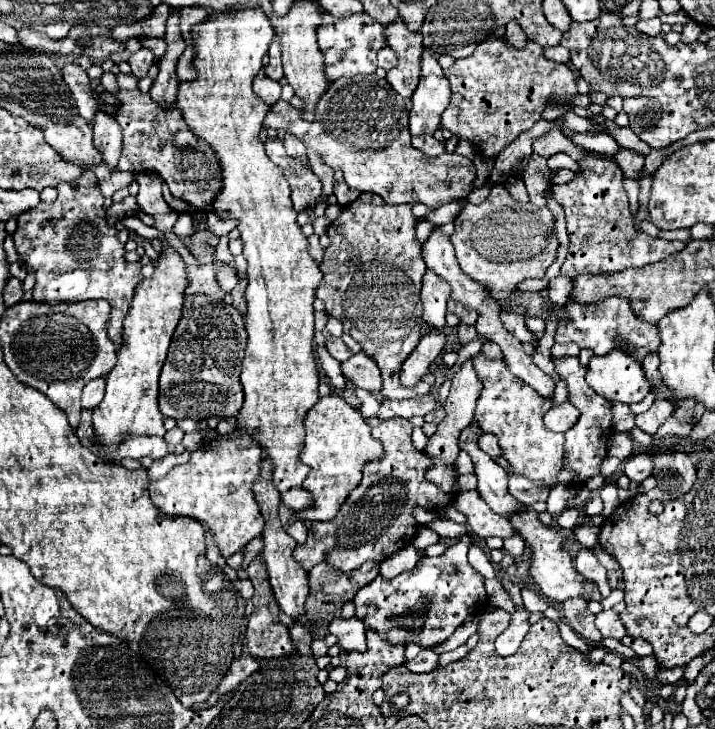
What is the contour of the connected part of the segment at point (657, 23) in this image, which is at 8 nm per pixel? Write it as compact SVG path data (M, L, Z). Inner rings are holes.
M654 17L654 19L648 19L648 21L638 21L636 23L636 29L640 31L640 33L646 33L646 35L650 35L650 37L658 37L660 35L660 27L662 27L662 21L658 19L658 17Z

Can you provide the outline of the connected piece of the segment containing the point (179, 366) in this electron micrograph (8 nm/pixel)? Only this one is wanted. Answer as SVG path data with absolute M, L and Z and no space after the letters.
M186 295L182 319L172 335L166 363L160 373L158 405L170 419L236 417L244 403L238 373L246 349L244 315L226 301L210 301L208 295Z

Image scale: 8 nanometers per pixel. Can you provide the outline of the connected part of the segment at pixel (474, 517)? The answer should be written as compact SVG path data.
M470 489L470 491L460 491L458 493L458 501L454 503L454 507L464 513L468 517L468 525L470 525L470 531L476 533L478 537L502 537L502 539L508 539L508 537L514 537L514 535L520 535L512 523L504 517L498 517L480 497L478 497L478 491L476 489Z

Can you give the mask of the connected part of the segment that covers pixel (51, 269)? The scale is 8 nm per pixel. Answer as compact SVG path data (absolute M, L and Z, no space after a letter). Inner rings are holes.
M84 173L72 183L58 185L58 199L54 203L40 201L38 207L24 211L18 217L14 243L20 263L34 269L36 275L32 301L58 305L72 299L102 297L112 307L108 337L116 345L122 345L122 321L130 309L134 289L144 279L140 273L142 265L124 259L126 251L118 239L118 231L108 225L106 217L88 219L88 207L104 207L94 173Z

